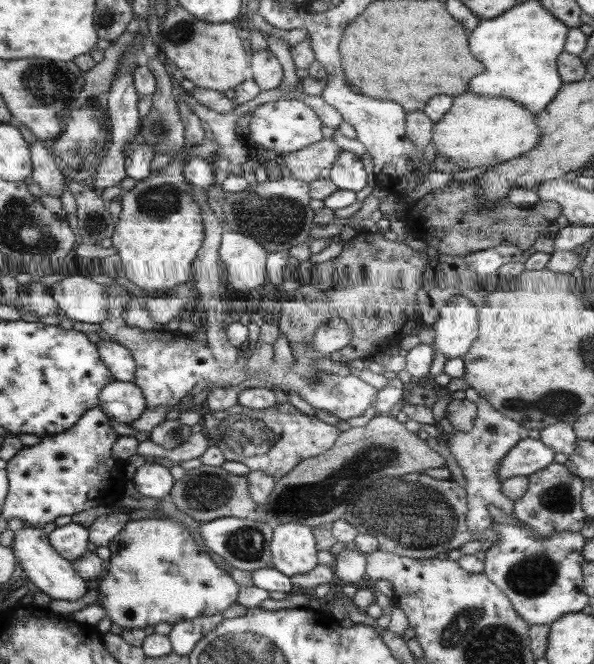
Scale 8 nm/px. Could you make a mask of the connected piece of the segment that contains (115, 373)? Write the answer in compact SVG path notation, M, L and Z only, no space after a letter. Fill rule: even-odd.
M104 339L94 344L100 359L107 365L114 380L133 382L136 379L136 363L127 348Z

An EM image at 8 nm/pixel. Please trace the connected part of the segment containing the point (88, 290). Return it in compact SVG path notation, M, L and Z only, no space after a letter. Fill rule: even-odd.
M71 275L50 285L55 306L66 318L85 324L99 324L105 316L105 285L87 277Z

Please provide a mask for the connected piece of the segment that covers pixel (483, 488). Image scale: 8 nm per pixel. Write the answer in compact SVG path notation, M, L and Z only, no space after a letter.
M479 400L476 403L476 418L472 424L472 429L469 432L459 432L455 430L452 436L446 435L447 441L446 446L448 446L450 453L455 458L457 466L462 470L463 476L466 478L466 483L464 485L465 492L468 492L468 505L469 510L467 512L467 527L468 531L472 532L472 540L480 540L480 534L483 530L489 530L494 528L493 520L487 511L487 506L493 506L505 514L512 514L514 501L505 498L500 491L501 481L496 477L496 466L501 460L502 456L519 440L523 440L527 437L527 429L523 428L521 425L517 424L514 420L503 416L501 413L497 412L491 405L488 404L486 400Z

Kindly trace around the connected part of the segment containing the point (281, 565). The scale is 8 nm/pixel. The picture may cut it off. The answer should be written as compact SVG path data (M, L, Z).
M277 525L272 529L269 563L287 577L309 573L317 564L313 535L309 525Z

